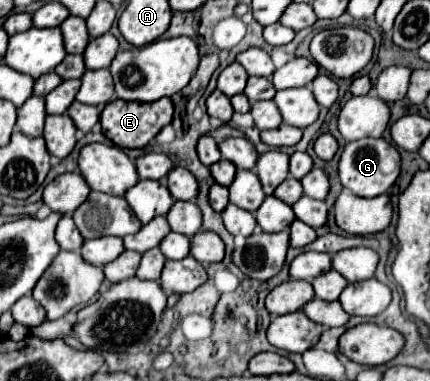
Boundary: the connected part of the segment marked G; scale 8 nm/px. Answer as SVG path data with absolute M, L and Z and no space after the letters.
M360 138L348 142L338 160L338 176L342 182L341 194L356 194L362 198L376 198L384 194L400 174L398 150L382 138Z

